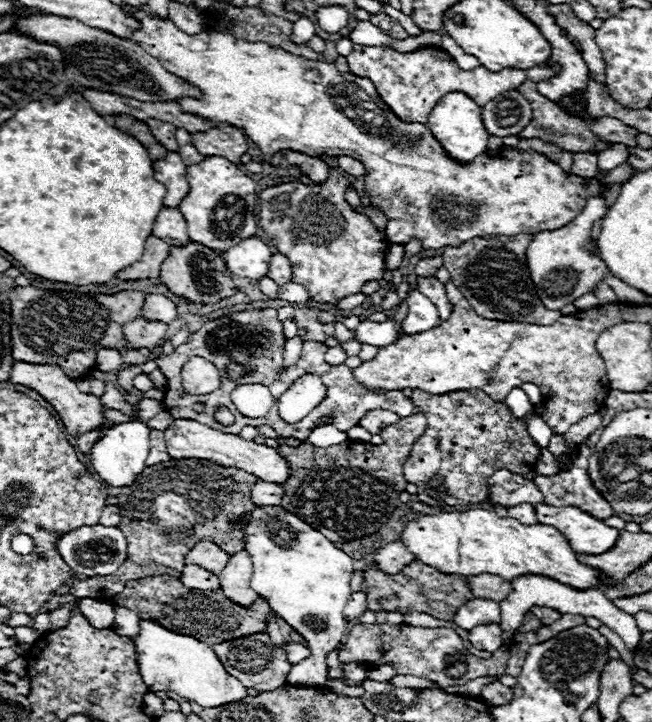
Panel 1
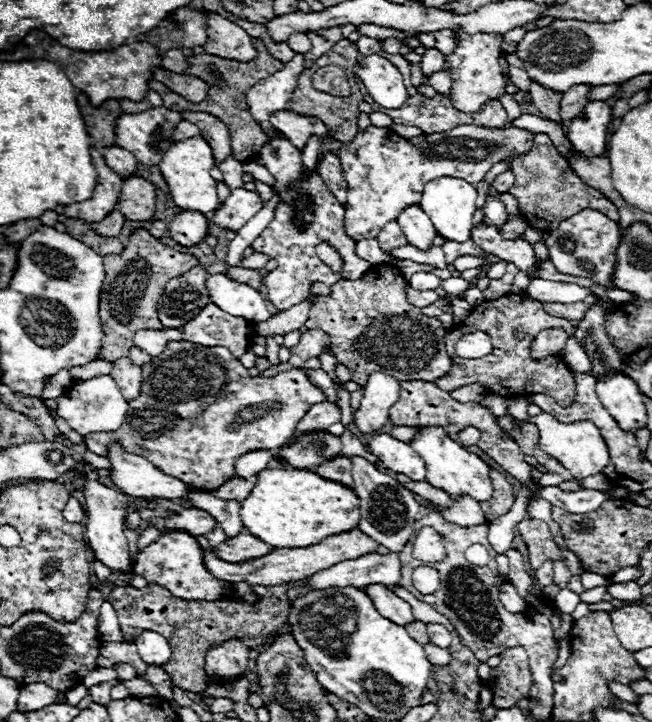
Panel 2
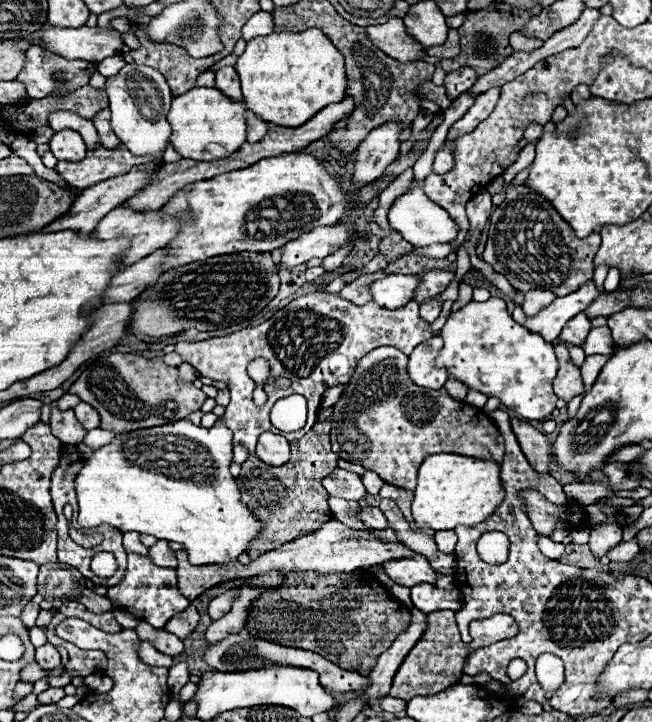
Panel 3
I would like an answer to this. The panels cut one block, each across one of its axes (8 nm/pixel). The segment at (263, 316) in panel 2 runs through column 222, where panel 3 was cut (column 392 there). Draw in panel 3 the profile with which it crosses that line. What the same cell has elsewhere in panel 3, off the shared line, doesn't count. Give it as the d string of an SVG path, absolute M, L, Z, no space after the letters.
M390 274L382 280L376 280L372 284L372 298L382 308L398 310L406 306L410 300L414 300L414 294L418 290L420 278L412 274Z

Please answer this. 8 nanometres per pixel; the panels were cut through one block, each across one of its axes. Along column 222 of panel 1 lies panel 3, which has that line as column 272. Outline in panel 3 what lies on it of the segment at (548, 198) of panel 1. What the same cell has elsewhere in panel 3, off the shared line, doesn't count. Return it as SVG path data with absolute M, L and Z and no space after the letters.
M320 30L272 32L254 38L234 68L240 76L246 108L266 122L278 122L278 126L302 126L322 106L342 102L346 90L344 56Z

